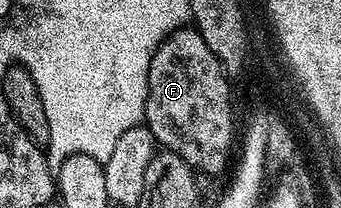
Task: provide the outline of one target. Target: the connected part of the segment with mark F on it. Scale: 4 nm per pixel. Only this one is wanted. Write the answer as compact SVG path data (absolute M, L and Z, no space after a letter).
M195 29L172 32L169 38L158 42L157 52L150 58L144 126L164 150L173 151L194 172L221 175L230 170L234 155L233 95L229 83L230 76L225 74L219 57L207 49Z

